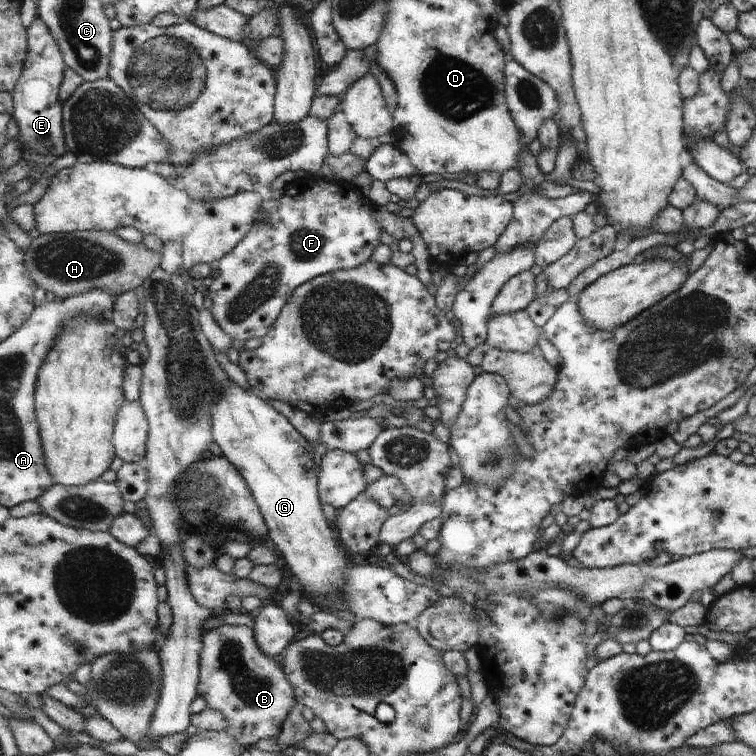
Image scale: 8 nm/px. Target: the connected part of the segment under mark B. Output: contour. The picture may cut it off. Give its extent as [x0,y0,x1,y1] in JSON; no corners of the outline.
[199,625,303,748]

